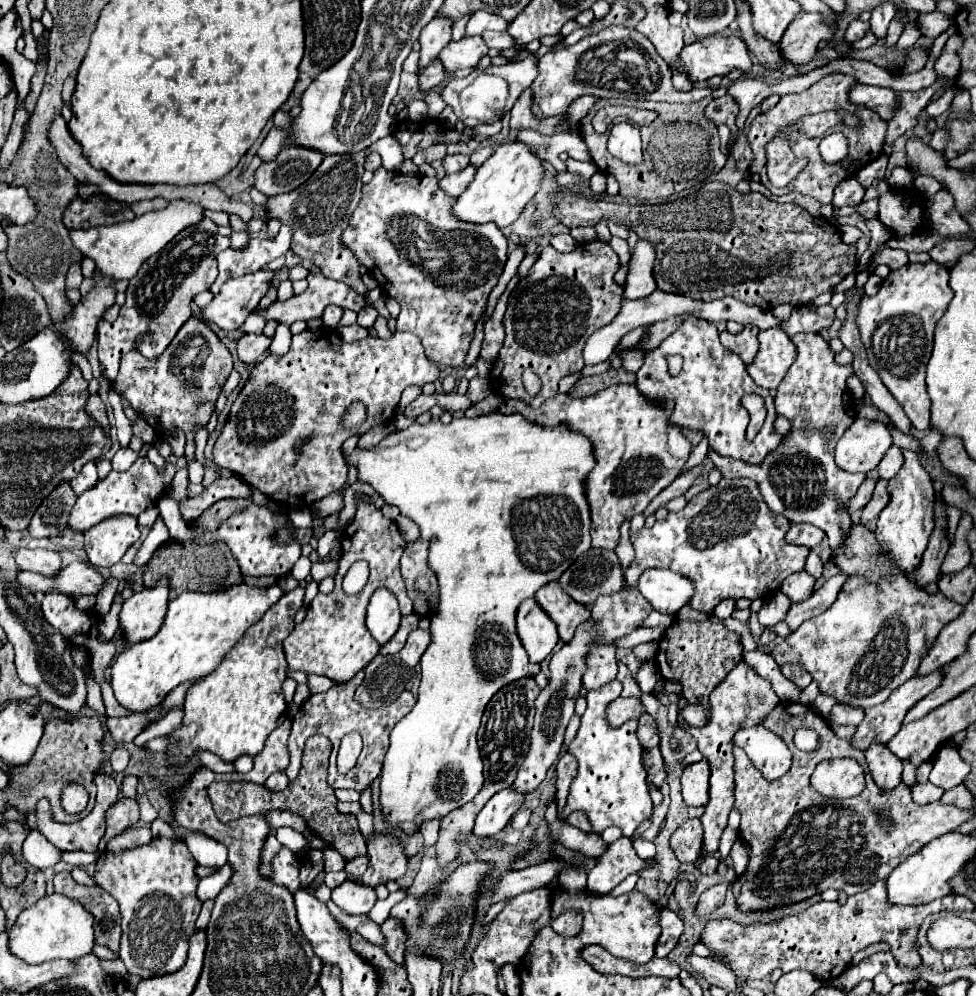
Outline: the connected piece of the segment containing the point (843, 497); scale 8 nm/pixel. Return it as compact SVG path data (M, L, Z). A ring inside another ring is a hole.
M797 334L791 340L795 342L799 356L787 370L775 396L775 408L779 408L779 414L791 422L791 432L783 438L781 448L769 452L761 464L729 460L729 456L717 456L713 450L709 450L707 456L723 478L755 480L773 514L783 514L791 522L809 522L819 526L829 538L829 564L833 564L835 554L845 548L845 536L853 524L845 506L865 480L865 474L849 474L833 460L837 440L855 420L855 406L847 390L847 376L853 374L853 368L845 368L835 362L835 352L823 336Z

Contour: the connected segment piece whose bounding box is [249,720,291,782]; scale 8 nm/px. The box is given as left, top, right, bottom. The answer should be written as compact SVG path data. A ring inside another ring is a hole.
M285 720L265 742L263 752L255 756L255 766L249 772L251 782L265 782L273 772L281 772L289 764L287 738L291 732L291 720Z

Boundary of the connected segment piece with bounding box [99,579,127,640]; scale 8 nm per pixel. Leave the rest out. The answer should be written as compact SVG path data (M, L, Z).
M125 579L119 581L119 585L114 596L114 600L111 605L110 611L107 614L101 616L99 624L99 636L101 636L101 640L112 639L118 630L118 616L123 604L120 592L126 586L126 583L127 581Z

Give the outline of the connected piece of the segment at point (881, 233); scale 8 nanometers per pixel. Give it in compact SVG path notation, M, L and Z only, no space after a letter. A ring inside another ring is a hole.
M877 218L867 220L867 227L872 235L871 241L867 251L860 257L859 264L868 264L877 247L892 237L891 230L885 228L886 226L877 220Z

